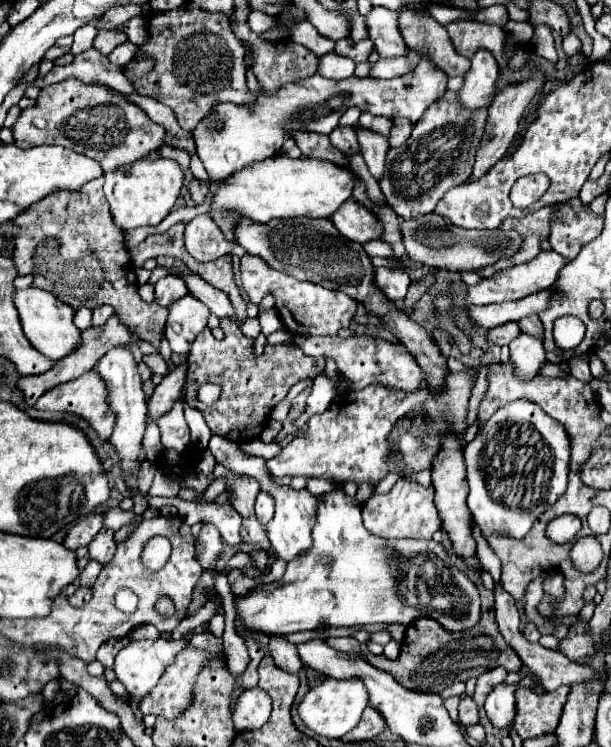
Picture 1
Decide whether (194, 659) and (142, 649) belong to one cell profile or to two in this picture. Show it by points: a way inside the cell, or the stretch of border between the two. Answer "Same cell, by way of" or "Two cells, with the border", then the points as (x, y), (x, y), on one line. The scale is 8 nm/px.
Two cells, with the border (144, 715), (140, 711), (140, 701), (142, 701), (143, 696), (146, 696), (157, 685), (167, 666), (170, 666), (175, 661), (175, 656), (188, 645)

